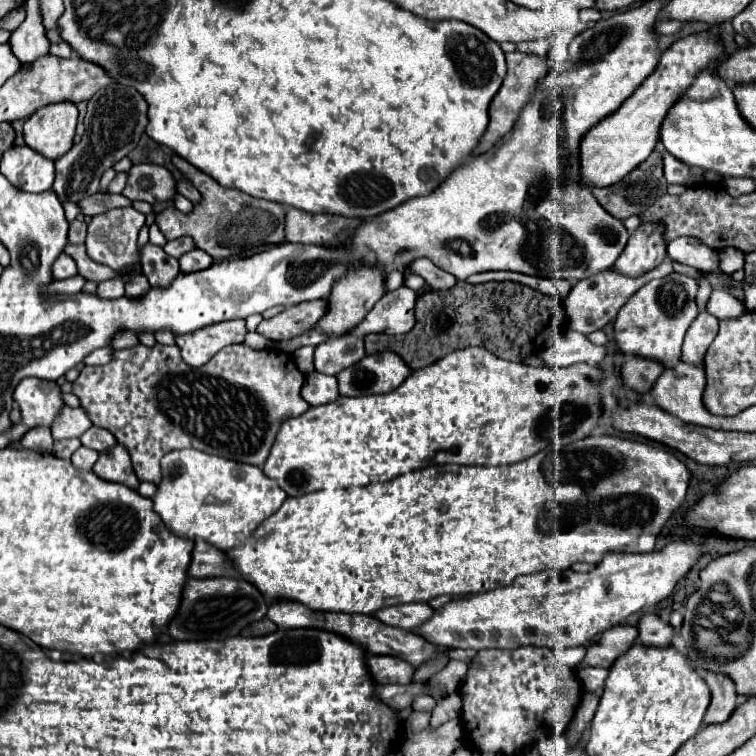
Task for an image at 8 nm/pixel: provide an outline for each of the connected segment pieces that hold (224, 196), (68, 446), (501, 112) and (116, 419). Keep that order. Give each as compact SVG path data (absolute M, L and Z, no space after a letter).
M174 155L172 163L176 169L184 173L192 181L192 185L200 191L202 199L194 205L192 213L184 215L176 207L166 207L164 211L156 213L156 225L164 233L168 241L178 237L192 237L194 247L210 253L214 261L222 259L234 259L234 257L246 257L252 253L258 253L266 247L280 245L286 241L284 237L284 217L286 209L280 203L270 203L266 199L256 199L252 195L246 195L238 189L228 189L218 185L212 177L198 171L194 165L190 165L186 159Z
M64 439L64 441L54 441L54 455L60 459L70 459L70 455L80 447L80 439Z
M514 51L514 53L508 53L506 55L506 63L508 63L508 73L506 73L506 79L500 87L500 91L494 95L494 99L490 101L490 107L488 107L488 127L486 131L482 133L476 149L472 151L472 155L480 155L480 153L486 153L490 151L498 139L502 139L514 125L514 121L518 119L518 113L522 109L522 105L526 103L526 99L532 97L534 93L534 87L538 85L538 81L550 71L550 67L546 65L546 59L542 57L536 57L536 55L524 55L520 51Z
M244 343L228 345L218 351L206 365L194 369L180 359L176 345L144 347L136 345L112 353L112 361L98 367L84 367L72 383L72 393L80 399L80 407L88 413L92 425L108 429L132 457L134 473L140 481L156 483L160 479L160 459L184 447L194 447L210 455L226 457L238 463L262 467L282 421L302 415L308 405L300 397L304 375L298 373L292 357L276 349L252 349Z

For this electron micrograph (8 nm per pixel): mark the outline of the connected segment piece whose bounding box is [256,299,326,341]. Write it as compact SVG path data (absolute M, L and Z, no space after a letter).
M310 301L310 303L300 303L294 307L288 307L286 311L264 319L258 327L256 333L270 341L286 341L290 337L296 337L298 333L304 333L306 329L316 327L318 319L326 313L326 301Z

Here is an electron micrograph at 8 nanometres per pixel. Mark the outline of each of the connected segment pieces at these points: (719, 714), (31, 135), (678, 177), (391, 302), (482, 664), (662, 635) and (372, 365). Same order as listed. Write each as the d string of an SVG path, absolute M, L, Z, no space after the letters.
M704 673L704 681L712 691L712 701L710 701L710 709L704 715L704 725L724 723L734 711L734 703L736 703L734 685L730 685L726 677L718 677L718 673Z
M70 103L46 105L24 121L24 141L46 159L60 159L72 149L78 109Z
M666 151L662 153L662 159L664 159L664 177L666 177L666 181L684 185L686 179L688 179L690 169L682 161L678 161L674 155L666 153Z
M404 285L398 287L396 291L388 291L364 317L364 321L350 331L350 335L358 335L358 337L370 333L402 335L412 331L416 323L414 301L416 301L416 293Z
M484 649L476 653L476 661L460 687L460 697L466 741L474 743L476 751L514 755L520 747L542 741L552 731L564 733L580 703L582 687L574 671L564 667L552 649Z
M644 613L640 617L640 623L638 623L638 631L640 631L640 641L644 645L654 645L654 647L664 647L664 645L670 645L672 641L672 635L674 635L674 629L664 623L658 615L654 613Z
M382 351L376 355L362 357L362 361L354 363L350 369L340 371L336 379L340 395L360 397L388 393L396 389L408 375L410 369L396 353Z

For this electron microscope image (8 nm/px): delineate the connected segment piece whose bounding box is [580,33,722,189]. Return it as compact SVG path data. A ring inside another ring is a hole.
M712 33L690 35L676 41L668 51L662 53L658 67L646 81L620 105L618 111L604 117L598 125L594 125L580 141L580 173L582 185L588 189L594 187L610 187L622 181L636 165L640 165L658 143L658 129L666 109L678 99L682 87L694 81L696 73L706 69L722 53L722 43Z

